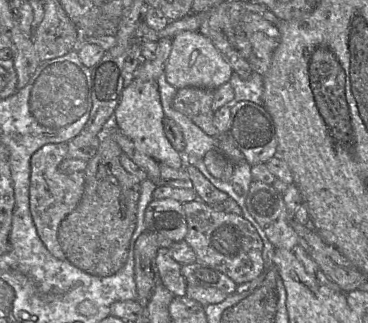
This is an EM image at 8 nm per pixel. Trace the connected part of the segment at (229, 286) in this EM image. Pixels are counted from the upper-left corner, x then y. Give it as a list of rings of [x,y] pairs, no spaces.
[[[204,262],[184,264],[180,271],[187,285],[216,288],[227,295],[236,290],[237,284],[232,279]]]

